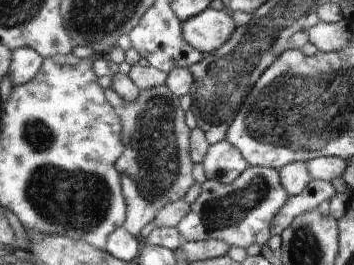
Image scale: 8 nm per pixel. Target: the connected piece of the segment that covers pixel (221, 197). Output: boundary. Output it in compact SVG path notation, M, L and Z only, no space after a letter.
M248 166L231 184L207 178L201 187L201 195L193 201L189 213L176 227L182 240L217 239L227 243L229 247L243 249L253 243L258 243L259 246L268 244L271 223L287 201L287 193L281 185L277 170L264 166Z

